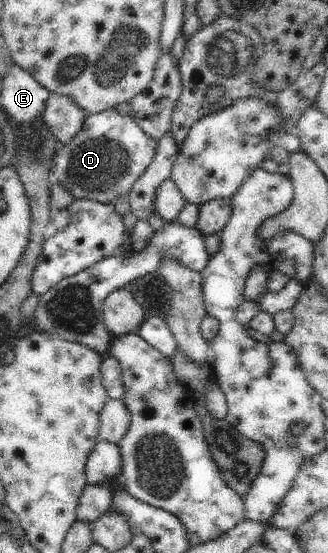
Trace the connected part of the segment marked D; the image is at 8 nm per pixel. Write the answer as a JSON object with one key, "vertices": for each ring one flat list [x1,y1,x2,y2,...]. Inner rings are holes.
{"vertices":[[107,109,87,116,80,133,72,141,56,148,52,174,76,200,84,198,104,204,113,203,120,195,130,193,134,183,154,159,158,146,159,141,148,137,134,123,132,116]]}

